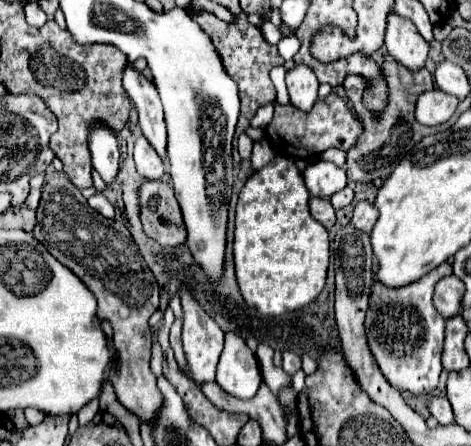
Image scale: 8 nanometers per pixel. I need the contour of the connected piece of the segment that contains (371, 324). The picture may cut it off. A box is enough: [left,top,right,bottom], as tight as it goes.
[364,261,452,395]

